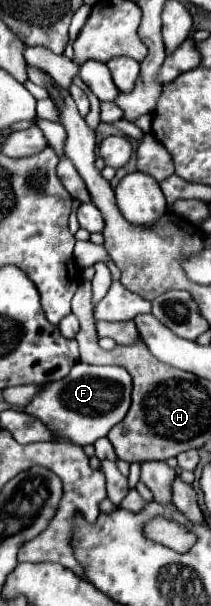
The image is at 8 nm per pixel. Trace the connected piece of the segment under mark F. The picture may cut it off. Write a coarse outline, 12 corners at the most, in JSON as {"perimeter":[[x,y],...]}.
{"perimeter":[[78,362],[24,410],[86,446],[126,416],[122,366]]}

